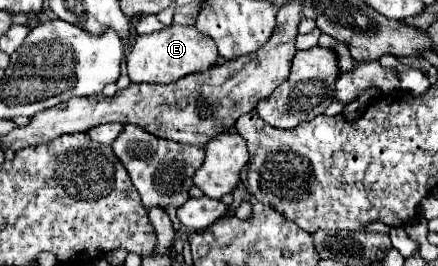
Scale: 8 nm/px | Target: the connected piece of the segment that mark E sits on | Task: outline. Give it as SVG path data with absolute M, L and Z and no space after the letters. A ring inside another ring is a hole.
M173 24L159 32L143 34L135 38L131 52L127 54L127 72L131 82L151 82L151 84L169 84L187 74L209 70L219 62L217 44L205 34L201 34L195 26Z

